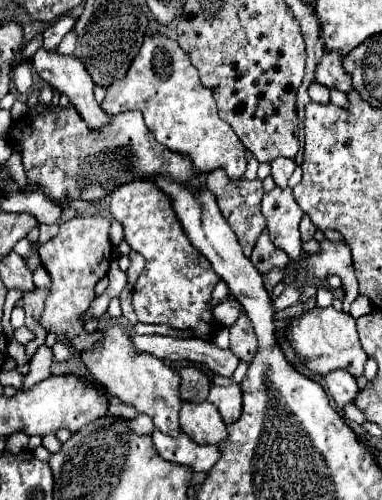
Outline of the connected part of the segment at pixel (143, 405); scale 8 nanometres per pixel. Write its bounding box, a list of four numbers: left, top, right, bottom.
[81,322,181,436]

